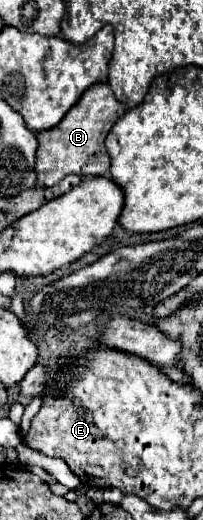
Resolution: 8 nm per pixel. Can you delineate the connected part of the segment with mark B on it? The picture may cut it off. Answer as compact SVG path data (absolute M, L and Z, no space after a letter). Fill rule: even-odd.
M107 82L93 84L83 92L83 98L65 114L65 118L51 130L39 132L39 148L37 148L37 184L39 186L55 186L65 176L77 174L81 178L87 176L107 176L109 174L109 154L105 150L105 138L111 126L125 114L125 104L119 102Z

